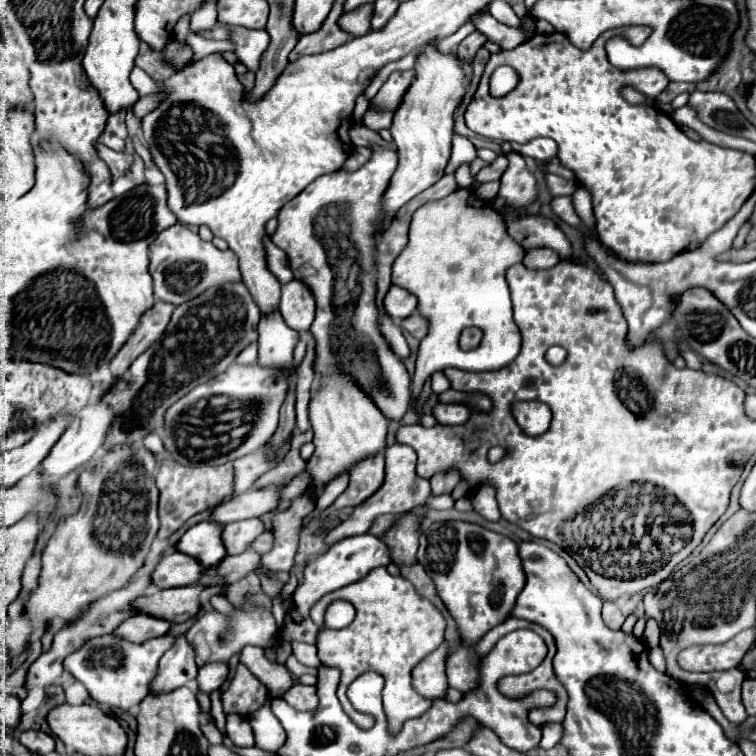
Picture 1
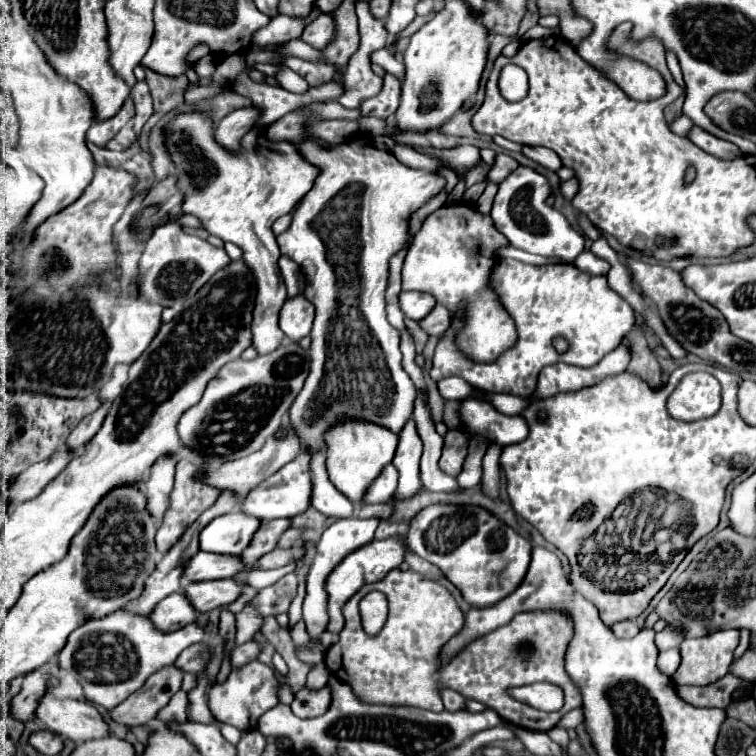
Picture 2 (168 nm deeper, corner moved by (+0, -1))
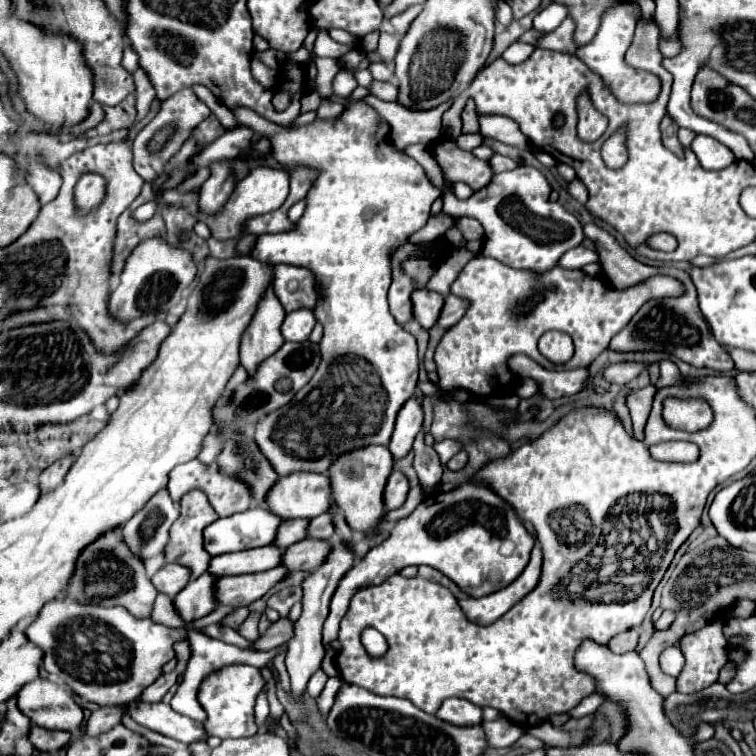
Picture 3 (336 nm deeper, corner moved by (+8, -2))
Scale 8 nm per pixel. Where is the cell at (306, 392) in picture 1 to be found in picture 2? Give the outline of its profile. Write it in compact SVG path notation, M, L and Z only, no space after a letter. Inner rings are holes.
M301 449L301 453L291 463L287 463L277 473L273 473L265 481L261 481L255 489L251 489L241 499L239 511L247 513L251 517L259 517L261 521L269 521L269 519L277 519L277 517L293 517L293 515L303 513L309 507L309 497L311 497L309 459L311 459L309 451L307 449Z

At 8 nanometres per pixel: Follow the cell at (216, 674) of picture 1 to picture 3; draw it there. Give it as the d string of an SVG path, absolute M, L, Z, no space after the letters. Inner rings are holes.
M279 618L269 626L269 630L255 642L255 650L273 650L293 638L293 622L289 618Z

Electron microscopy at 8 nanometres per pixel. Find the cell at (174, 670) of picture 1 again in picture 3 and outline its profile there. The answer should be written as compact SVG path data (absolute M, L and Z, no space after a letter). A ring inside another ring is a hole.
M105 706L105 708L99 708L95 710L91 716L89 716L89 722L85 726L85 734L87 736L99 736L103 732L109 732L113 726L121 724L121 718L127 708L125 706Z

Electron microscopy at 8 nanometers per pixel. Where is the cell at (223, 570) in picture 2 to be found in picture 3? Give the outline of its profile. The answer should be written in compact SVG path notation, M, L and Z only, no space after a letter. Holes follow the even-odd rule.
M269 544L263 548L253 548L253 550L245 550L245 552L233 552L233 554L211 558L209 572L215 576L265 572L265 570L279 566L281 558L283 558L283 550Z

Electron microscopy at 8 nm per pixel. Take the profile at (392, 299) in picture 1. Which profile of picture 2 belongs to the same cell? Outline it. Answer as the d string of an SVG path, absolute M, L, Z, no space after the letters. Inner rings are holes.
M401 291L399 293L399 307L407 319L421 321L433 307L435 301L427 293L417 293L417 291Z

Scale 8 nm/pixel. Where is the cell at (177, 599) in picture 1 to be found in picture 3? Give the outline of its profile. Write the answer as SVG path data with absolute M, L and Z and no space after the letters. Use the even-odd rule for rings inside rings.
M277 566L257 574L239 574L239 576L223 576L217 582L217 602L229 606L249 606L251 602L265 596L277 582L285 580L289 570L285 566Z

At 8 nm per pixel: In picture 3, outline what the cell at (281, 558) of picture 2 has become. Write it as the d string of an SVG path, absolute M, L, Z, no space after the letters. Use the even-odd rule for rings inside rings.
M301 540L291 544L285 550L285 558L283 558L283 566L287 566L289 570L315 570L319 568L325 558L331 552L331 542L329 540Z

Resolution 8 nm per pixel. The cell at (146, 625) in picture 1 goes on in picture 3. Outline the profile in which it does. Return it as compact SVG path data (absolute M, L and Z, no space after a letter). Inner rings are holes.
M205 572L201 578L191 580L175 598L175 606L179 610L179 614L183 616L185 622L193 622L199 620L203 616L207 616L209 612L215 610L217 602L215 602L215 584L217 584L217 576Z

